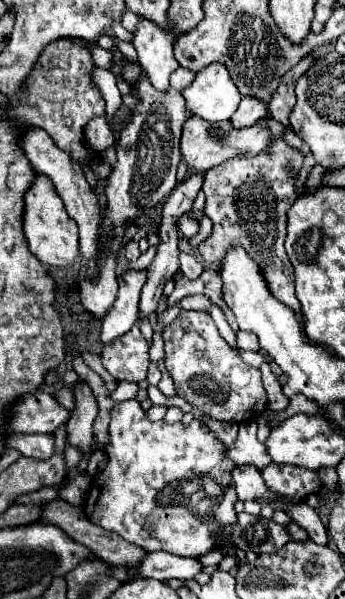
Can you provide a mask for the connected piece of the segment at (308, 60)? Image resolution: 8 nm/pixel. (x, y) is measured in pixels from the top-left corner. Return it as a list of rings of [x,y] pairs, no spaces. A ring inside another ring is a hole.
[[[306,56],[302,58],[302,62],[298,62],[280,82],[278,90],[272,94],[270,102],[268,102],[268,110],[270,110],[270,116],[282,124],[288,124],[288,114],[290,110],[294,108],[294,102],[296,102],[296,94],[294,94],[294,86],[296,86],[296,80],[312,66],[312,56]]]

